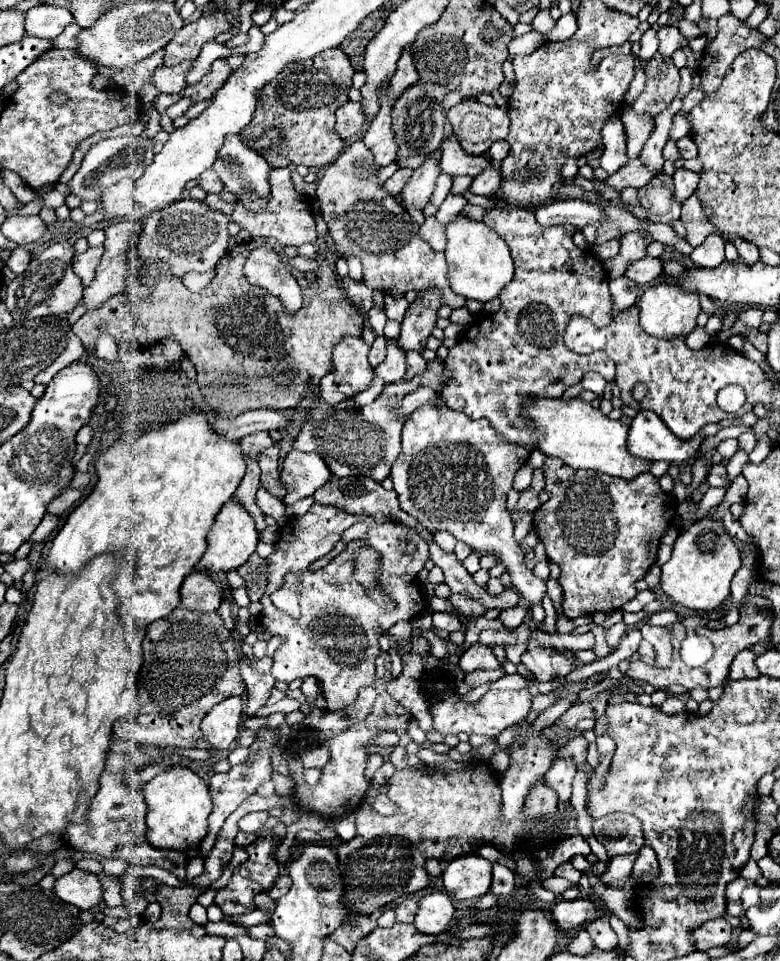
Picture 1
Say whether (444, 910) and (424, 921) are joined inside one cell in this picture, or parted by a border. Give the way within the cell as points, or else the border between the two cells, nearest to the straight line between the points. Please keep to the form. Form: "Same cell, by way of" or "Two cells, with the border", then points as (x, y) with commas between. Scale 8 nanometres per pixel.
Same cell, by way of (434, 916)

